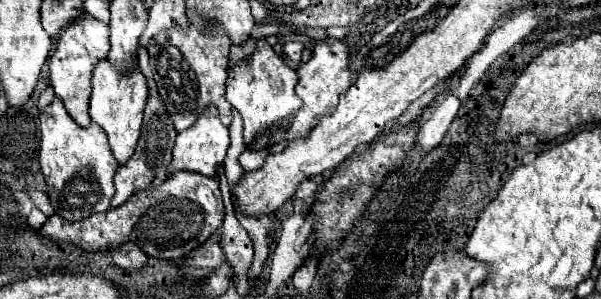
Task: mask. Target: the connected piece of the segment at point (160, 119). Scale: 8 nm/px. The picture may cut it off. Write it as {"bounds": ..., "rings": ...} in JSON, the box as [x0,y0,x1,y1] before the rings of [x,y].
{"bounds":[111,46,177,207],"rings":[[[142,46],[139,49],[138,66],[145,75],[149,85],[151,85],[151,99],[147,101],[147,107],[145,107],[143,131],[141,131],[141,139],[137,143],[135,155],[127,161],[127,167],[119,167],[117,169],[117,175],[115,175],[115,195],[111,199],[111,207],[123,205],[133,195],[133,191],[149,189],[149,187],[153,187],[153,181],[163,181],[165,179],[167,165],[171,161],[171,151],[173,151],[173,145],[175,145],[175,135],[177,135],[175,129],[171,129],[171,119],[169,119],[169,115],[167,115],[161,99],[159,99],[149,55],[147,50]]]}

